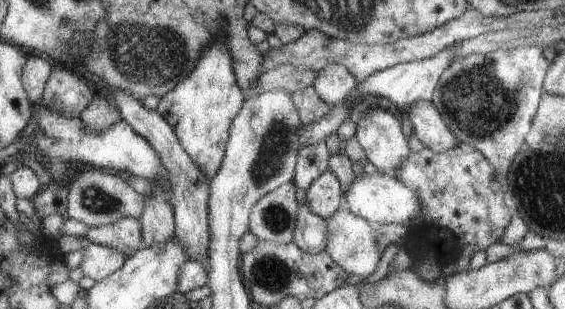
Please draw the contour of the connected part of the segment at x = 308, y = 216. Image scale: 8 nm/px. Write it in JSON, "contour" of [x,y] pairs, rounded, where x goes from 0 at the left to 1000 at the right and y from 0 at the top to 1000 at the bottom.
{"contour":[[[543,660],[527,670],[527,728],[519,783],[552,825],[579,806],[579,715],[559,696]]]}

